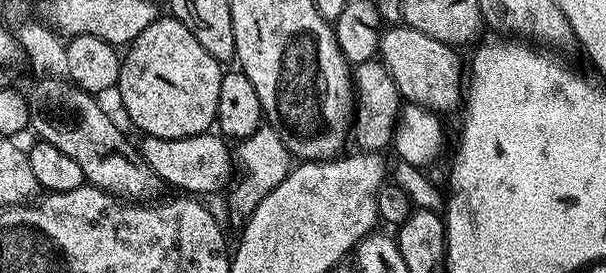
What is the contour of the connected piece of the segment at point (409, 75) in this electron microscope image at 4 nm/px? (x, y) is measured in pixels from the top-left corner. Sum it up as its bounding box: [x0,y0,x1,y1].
[378,24,462,112]

